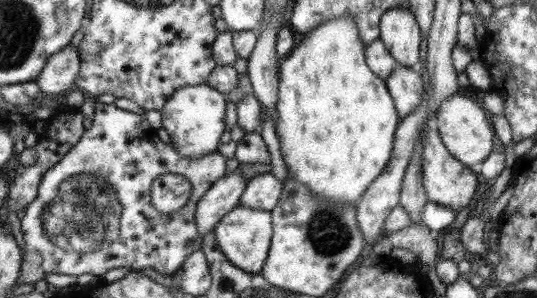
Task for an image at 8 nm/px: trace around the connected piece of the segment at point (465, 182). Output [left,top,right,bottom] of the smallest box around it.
[420,127,477,213]

